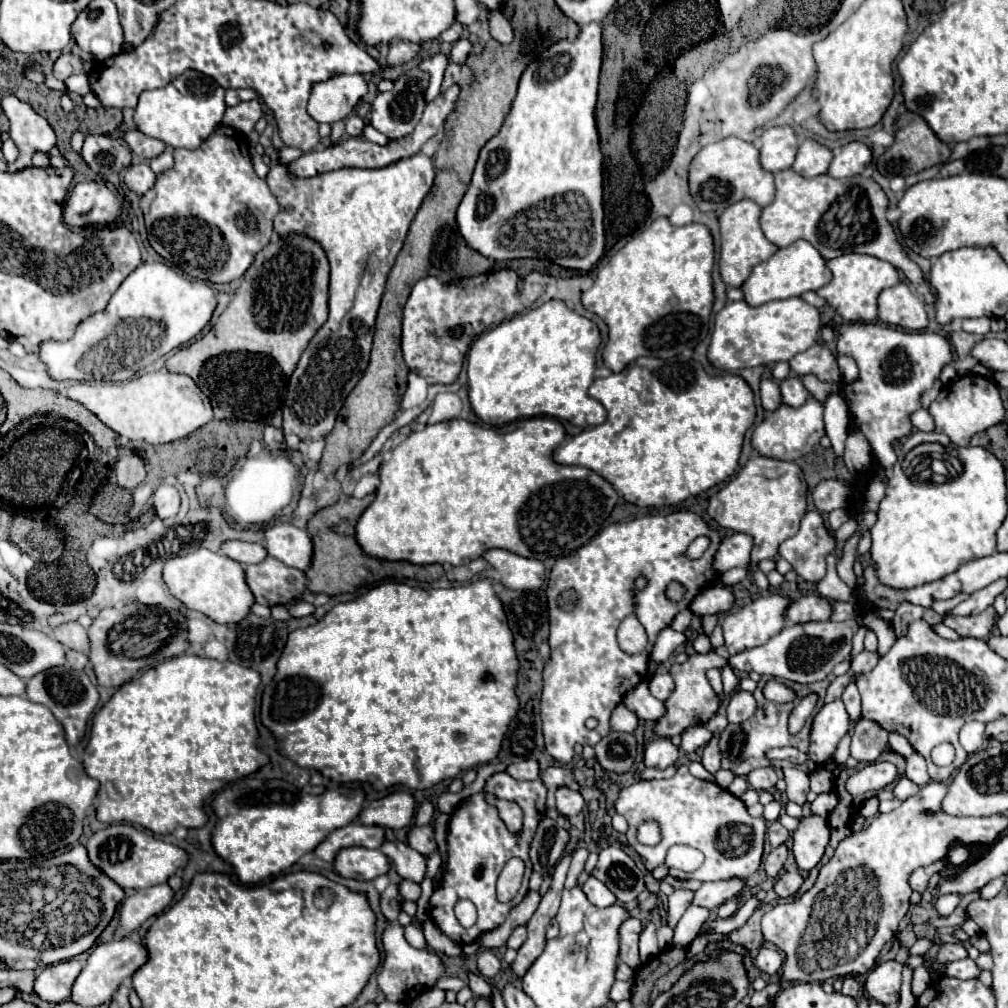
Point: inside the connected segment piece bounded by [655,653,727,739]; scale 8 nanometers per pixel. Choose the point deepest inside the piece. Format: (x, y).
(693, 701)

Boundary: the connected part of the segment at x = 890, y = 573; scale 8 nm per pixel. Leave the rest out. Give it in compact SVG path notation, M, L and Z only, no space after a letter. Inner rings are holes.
M913 431L903 441L903 449L899 451L899 459L893 465L893 469L889 471L887 491L885 491L885 497L883 497L883 501L879 505L879 511L877 511L877 523L871 527L871 551L869 553L871 553L873 565L875 565L877 579L883 585L893 587L893 589L913 589L913 587L919 587L919 585L925 585L925 583L931 583L931 581L937 581L937 579L941 579L945 575L955 573L967 561L993 555L995 553L995 531L1001 527L1003 519L1007 517L1007 501L1005 501L1005 495L1007 495L1007 489L1005 489L1005 471L1003 471L1001 461L993 453L985 451L983 447L953 447L953 443L949 443L949 437L947 435L941 435L941 433L935 433L935 431L933 433ZM935 445L941 445L945 451L943 453L937 453Z

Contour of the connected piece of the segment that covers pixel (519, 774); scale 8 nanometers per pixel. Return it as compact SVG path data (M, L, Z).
M525 759L525 761L519 761L519 763L511 763L507 767L507 773L513 779L519 779L519 781L523 781L523 779L527 779L527 781L529 779L539 779L539 765L533 759Z

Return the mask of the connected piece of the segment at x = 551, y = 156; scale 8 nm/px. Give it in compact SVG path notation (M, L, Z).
M589 23L575 41L555 43L521 75L517 99L501 131L481 149L471 185L457 209L463 239L481 255L495 261L535 257L583 273L601 259L605 247L603 151L595 121L601 57L601 25Z

